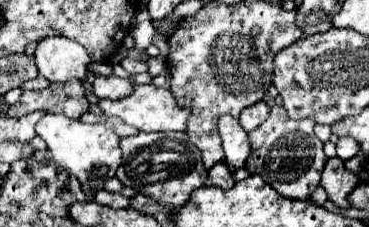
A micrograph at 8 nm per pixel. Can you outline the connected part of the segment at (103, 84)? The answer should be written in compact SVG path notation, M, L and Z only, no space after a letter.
M97 76L93 82L93 92L99 98L123 98L133 92L133 82L129 78Z

